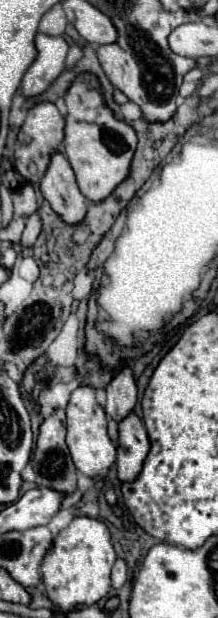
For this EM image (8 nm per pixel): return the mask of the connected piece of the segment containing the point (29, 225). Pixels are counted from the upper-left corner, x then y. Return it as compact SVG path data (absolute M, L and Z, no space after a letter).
M32 214L26 222L26 228L24 228L24 234L22 234L22 240L20 244L22 246L32 246L38 238L38 232L40 232L40 216L38 214Z

